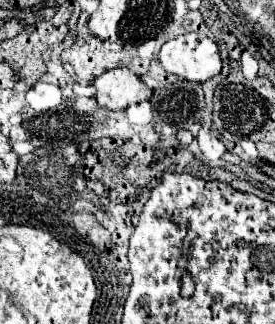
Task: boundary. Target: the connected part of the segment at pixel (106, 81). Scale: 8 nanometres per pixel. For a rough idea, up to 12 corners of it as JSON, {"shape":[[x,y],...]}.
{"shape":[[128,68],[94,80],[96,100],[110,110],[144,102],[152,90]]}

